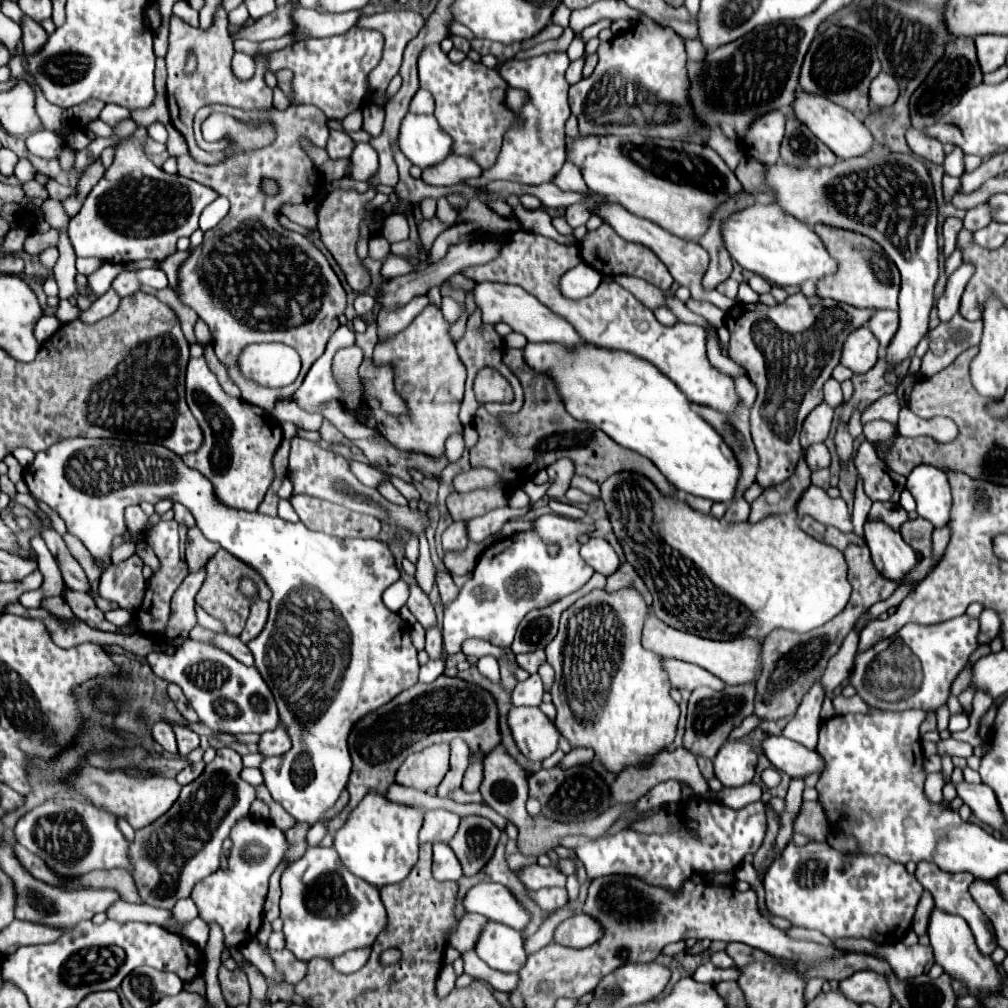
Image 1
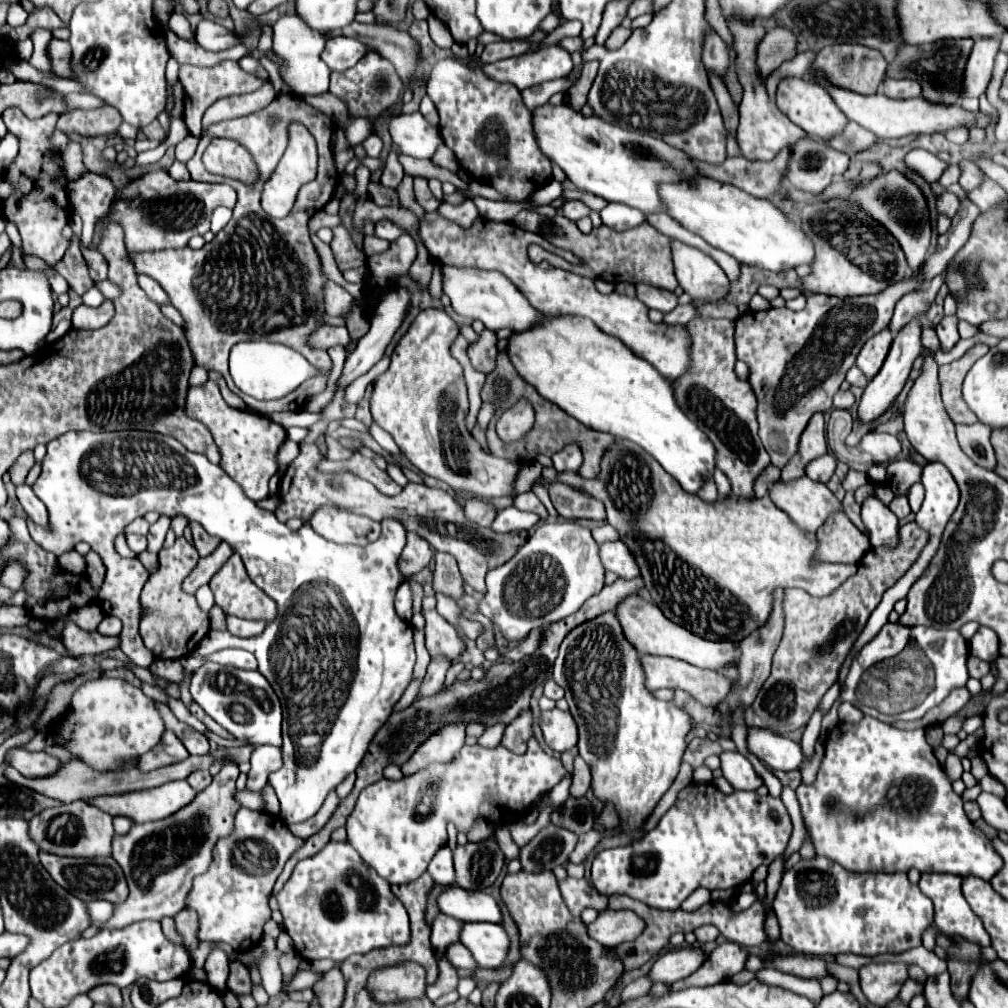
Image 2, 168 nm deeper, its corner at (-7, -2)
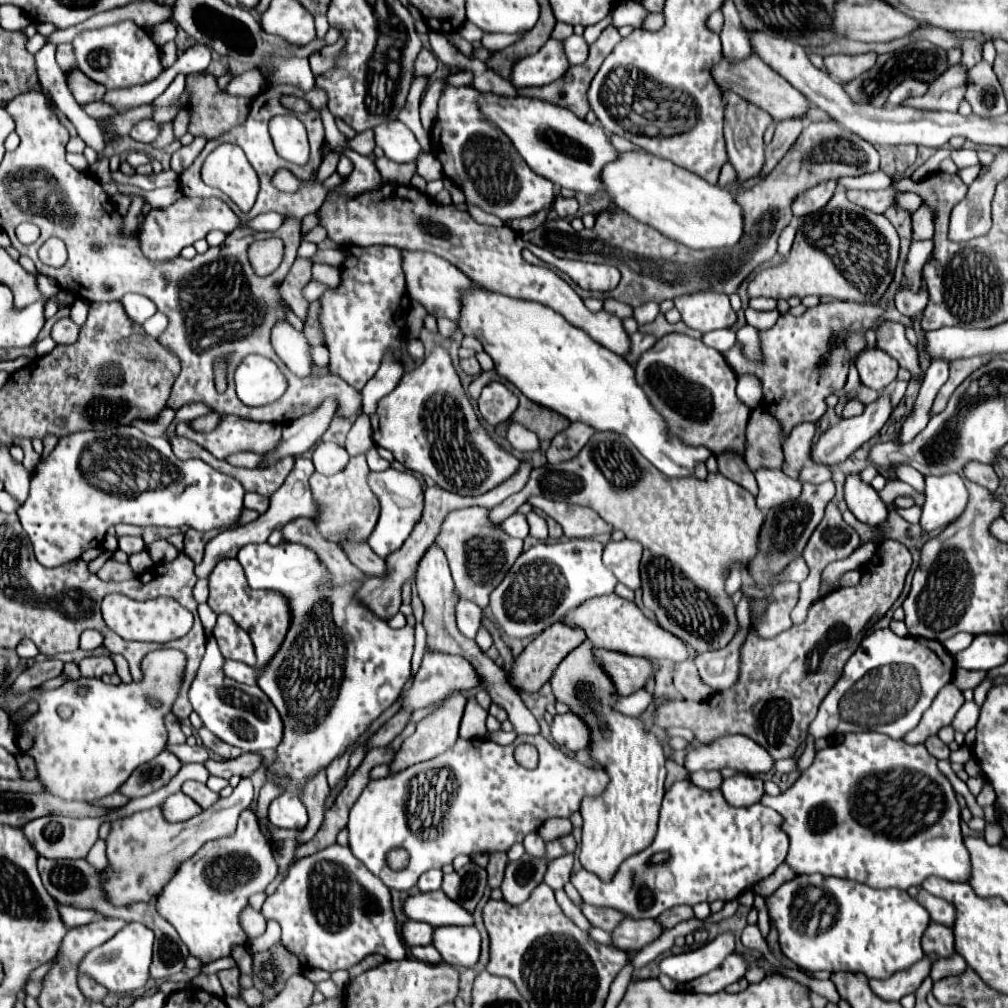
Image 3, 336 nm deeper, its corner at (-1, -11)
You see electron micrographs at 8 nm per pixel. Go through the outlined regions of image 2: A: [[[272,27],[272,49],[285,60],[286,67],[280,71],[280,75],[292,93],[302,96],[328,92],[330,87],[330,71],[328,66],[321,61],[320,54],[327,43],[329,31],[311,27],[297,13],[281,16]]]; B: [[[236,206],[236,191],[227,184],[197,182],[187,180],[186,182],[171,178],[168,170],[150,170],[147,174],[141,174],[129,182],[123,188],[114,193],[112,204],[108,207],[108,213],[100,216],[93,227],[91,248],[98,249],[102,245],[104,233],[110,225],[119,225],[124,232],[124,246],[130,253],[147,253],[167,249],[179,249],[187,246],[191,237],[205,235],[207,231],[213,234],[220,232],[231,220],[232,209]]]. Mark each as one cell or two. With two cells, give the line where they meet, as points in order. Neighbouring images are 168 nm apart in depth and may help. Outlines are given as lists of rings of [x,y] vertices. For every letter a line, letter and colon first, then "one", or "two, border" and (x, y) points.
A: one
B: two, border (231, 209), (225, 205), (217, 206), (211, 212), (209, 218), (210, 229)

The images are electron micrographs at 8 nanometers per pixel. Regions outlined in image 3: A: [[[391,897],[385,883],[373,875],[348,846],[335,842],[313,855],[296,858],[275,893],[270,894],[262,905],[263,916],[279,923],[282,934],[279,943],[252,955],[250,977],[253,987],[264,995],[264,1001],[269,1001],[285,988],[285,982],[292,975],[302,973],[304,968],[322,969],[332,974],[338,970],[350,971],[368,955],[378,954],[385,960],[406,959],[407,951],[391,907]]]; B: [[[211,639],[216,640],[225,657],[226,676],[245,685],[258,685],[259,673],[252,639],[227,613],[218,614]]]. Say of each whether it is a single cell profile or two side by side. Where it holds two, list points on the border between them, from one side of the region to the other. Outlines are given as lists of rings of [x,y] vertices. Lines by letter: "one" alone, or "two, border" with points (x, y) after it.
A: two, border (279, 942), (292, 952), (303, 968)
B: two, border (226, 660), (238, 660), (255, 666)

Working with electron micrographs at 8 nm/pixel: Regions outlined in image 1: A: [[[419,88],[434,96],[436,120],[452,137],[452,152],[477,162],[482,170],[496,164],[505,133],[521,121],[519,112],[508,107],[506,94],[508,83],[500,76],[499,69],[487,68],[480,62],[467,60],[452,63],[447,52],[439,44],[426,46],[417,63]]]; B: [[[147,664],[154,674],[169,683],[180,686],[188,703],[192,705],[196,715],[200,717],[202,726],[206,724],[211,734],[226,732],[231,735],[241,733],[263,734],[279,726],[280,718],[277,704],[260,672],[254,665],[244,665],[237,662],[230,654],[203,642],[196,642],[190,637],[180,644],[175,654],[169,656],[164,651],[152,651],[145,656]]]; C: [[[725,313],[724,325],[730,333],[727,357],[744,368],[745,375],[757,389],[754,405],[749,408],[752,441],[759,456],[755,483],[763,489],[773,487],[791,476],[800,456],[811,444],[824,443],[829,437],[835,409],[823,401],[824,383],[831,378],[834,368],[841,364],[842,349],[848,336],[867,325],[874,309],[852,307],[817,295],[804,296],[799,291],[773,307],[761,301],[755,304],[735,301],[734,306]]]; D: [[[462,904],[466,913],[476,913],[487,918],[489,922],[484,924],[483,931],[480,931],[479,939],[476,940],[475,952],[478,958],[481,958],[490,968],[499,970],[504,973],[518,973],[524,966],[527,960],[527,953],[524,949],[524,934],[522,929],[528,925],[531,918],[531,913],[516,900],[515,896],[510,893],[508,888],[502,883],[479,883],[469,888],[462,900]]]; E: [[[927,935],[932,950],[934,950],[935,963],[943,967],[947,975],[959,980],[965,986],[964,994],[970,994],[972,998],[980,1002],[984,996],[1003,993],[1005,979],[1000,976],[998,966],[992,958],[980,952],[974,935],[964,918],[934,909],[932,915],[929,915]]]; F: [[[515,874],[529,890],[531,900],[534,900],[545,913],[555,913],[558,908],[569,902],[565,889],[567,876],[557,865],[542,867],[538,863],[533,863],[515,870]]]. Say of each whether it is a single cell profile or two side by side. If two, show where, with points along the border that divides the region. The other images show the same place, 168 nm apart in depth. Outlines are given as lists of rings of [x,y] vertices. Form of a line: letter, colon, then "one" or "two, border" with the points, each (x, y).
A: one
B: one
C: two, border (822, 400), (803, 420), (798, 438), (799, 446), (804, 451)
D: two, border (489, 921), (498, 921), (520, 931)
E: one
F: two, border (564, 888), (547, 886), (529, 890)

